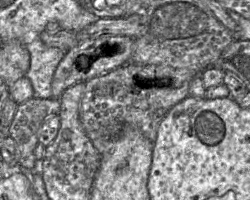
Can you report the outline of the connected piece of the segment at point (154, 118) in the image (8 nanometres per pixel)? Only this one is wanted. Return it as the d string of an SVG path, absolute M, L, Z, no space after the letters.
M128 62L85 82L79 118L99 154L104 153L127 126L139 129L154 143L159 125L167 113L189 96L189 85L196 73L168 65L139 65Z

